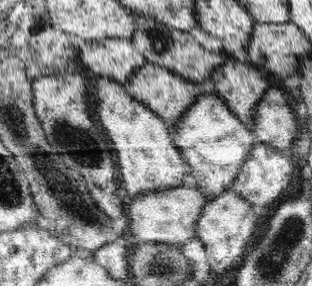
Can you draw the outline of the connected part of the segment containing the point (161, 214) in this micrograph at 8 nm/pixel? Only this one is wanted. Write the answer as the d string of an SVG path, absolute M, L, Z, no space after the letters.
M172 187L162 191L142 193L127 200L126 216L132 235L142 242L176 244L196 238L196 225L204 205L210 201L198 188Z

